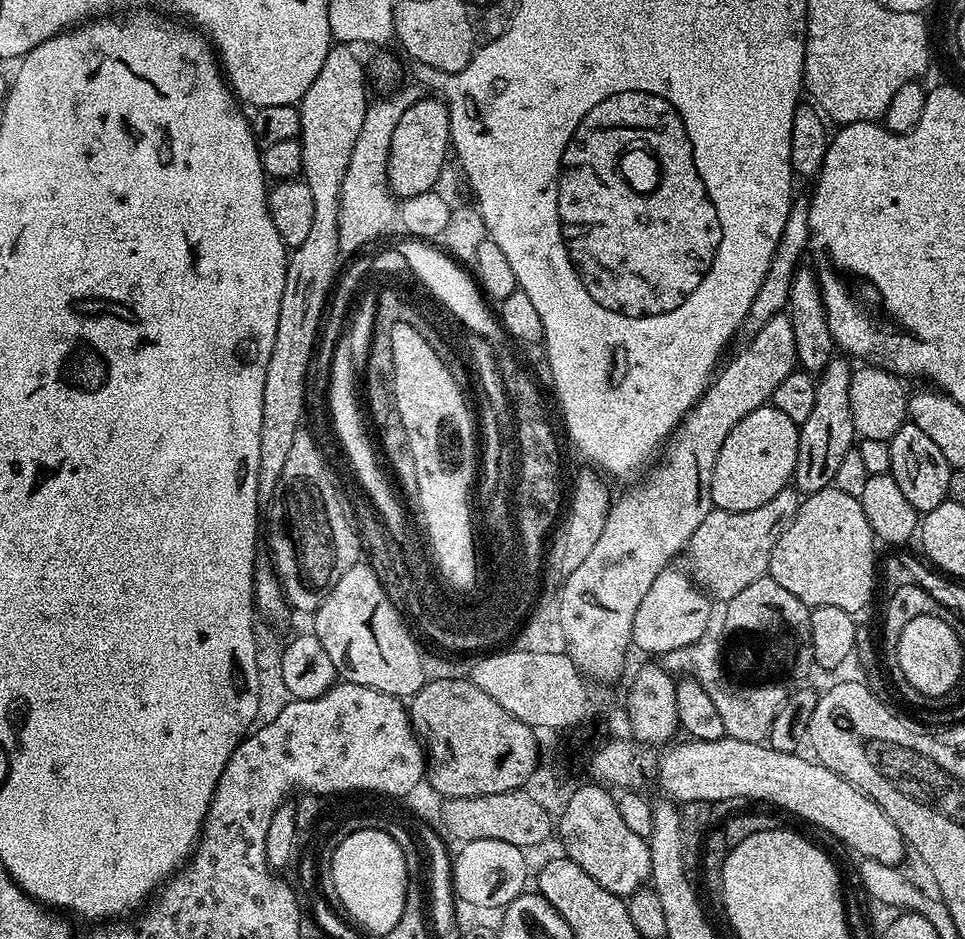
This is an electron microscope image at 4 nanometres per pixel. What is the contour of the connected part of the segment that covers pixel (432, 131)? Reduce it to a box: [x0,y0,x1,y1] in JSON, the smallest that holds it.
[388,94,450,200]

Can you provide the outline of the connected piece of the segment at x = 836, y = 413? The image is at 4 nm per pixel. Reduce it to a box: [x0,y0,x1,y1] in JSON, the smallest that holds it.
[792,358,857,494]

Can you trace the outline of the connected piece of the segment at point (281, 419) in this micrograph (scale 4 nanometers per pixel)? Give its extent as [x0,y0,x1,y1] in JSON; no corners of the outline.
[258,43,370,502]

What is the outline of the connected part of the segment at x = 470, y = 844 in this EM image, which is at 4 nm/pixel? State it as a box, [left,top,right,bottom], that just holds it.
[453,839,528,908]

